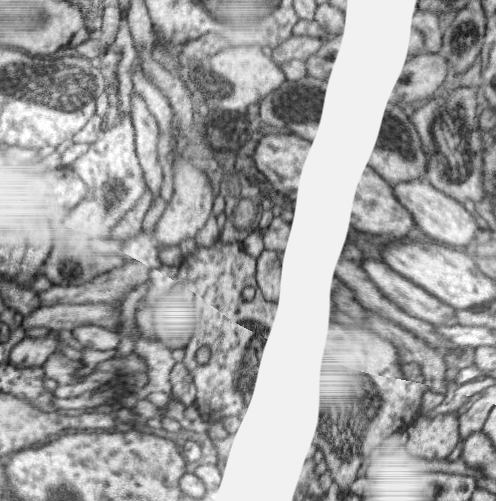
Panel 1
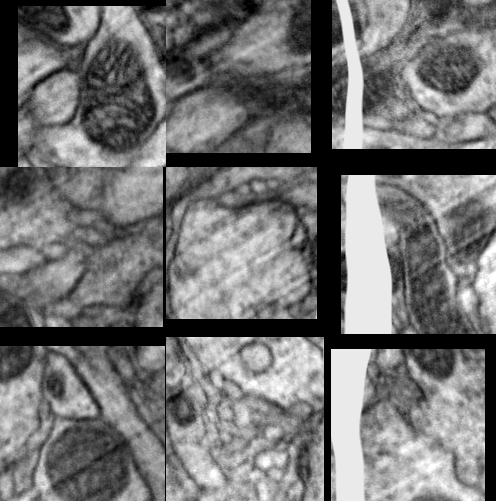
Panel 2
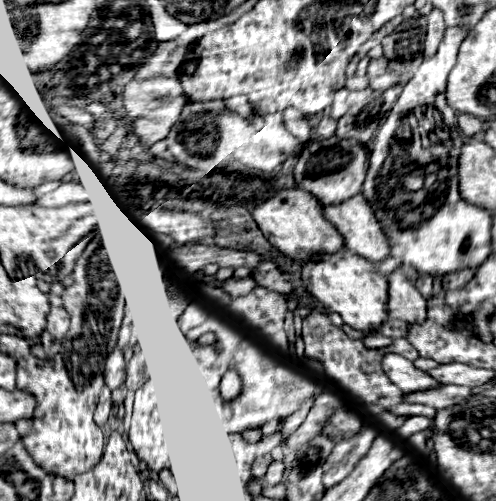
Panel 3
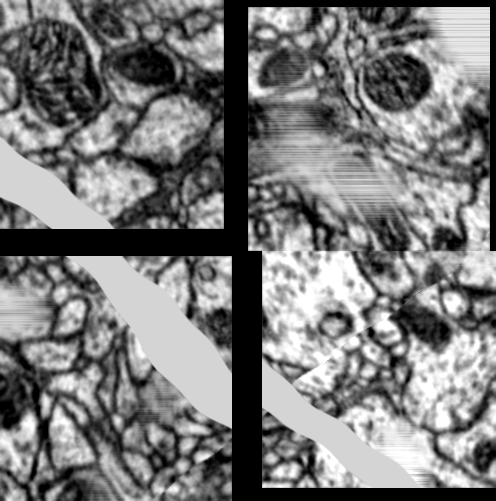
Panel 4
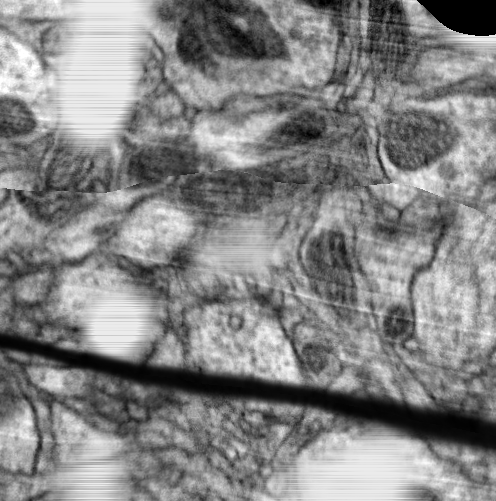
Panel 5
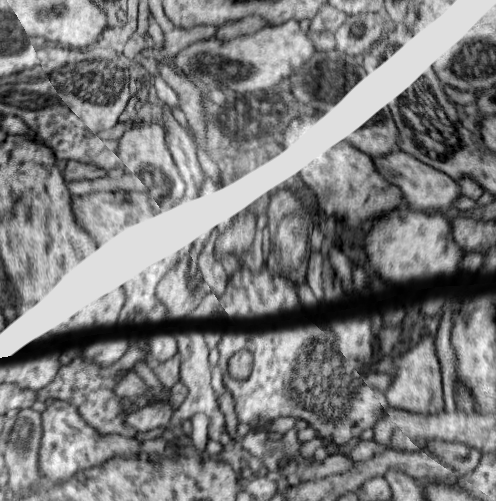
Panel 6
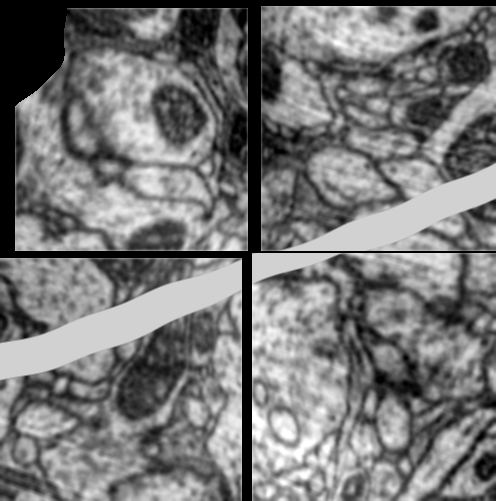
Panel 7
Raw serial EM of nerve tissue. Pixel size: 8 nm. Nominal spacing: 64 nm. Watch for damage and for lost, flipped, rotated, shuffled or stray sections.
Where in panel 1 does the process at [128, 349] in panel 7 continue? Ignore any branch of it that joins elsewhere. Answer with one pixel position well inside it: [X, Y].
[29, 354]

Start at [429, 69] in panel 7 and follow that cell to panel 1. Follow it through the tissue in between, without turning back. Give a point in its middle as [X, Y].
[329, 19]

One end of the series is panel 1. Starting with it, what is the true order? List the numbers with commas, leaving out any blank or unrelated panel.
1, 6, 5, 4, 3, 2, 7

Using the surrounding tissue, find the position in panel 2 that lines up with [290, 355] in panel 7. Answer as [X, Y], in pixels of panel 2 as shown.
[222, 280]

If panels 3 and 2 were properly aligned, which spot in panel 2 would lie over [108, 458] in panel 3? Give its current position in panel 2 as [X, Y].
[396, 427]

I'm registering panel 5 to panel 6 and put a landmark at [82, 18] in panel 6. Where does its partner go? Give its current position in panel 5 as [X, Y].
[423, 64]

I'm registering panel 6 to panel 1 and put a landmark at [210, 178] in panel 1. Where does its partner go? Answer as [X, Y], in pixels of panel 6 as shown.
[244, 167]

